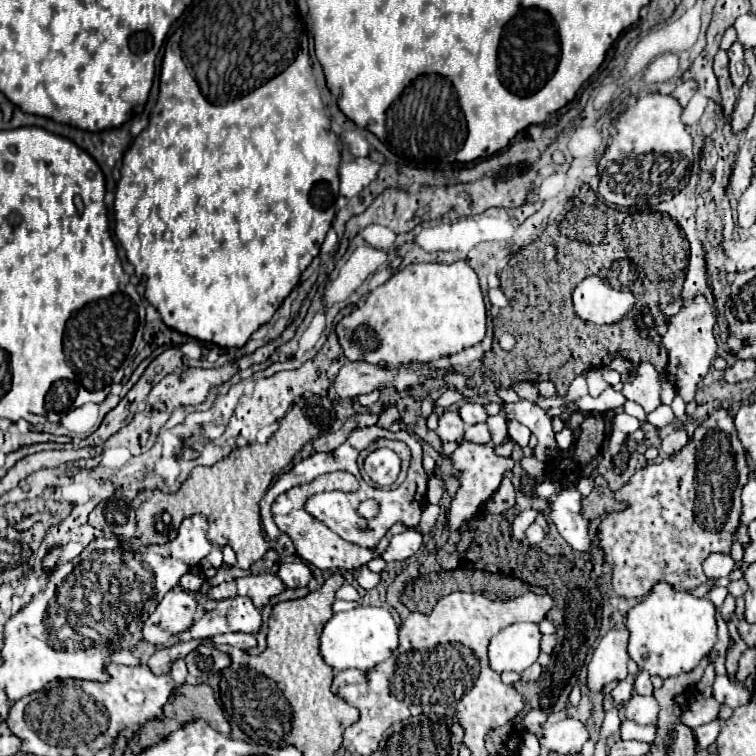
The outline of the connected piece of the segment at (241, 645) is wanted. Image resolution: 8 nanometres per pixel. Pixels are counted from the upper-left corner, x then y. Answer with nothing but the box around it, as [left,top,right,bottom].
[212,633,256,649]

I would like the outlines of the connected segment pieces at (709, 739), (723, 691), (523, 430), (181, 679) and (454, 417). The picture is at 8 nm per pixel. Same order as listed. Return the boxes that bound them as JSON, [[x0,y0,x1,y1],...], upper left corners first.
[[696,719,720,751],[714,675,750,707],[508,419,530,447],[170,659,188,685],[436,411,464,441]]

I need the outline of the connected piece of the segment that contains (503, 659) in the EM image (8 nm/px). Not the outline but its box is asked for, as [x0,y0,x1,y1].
[488,623,540,671]

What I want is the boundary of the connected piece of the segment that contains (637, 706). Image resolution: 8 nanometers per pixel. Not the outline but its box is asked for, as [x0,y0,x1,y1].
[624,693,658,725]

